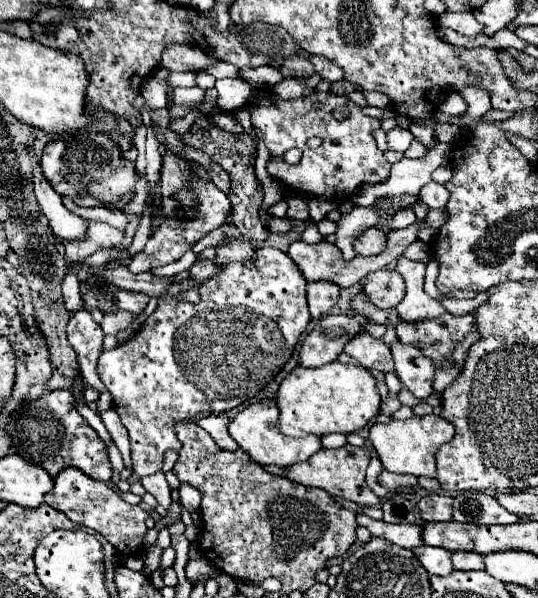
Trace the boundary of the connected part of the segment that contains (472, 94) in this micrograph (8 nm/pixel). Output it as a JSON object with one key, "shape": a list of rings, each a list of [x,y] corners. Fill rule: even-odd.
{"shape":[[[469,87],[469,89],[461,91],[461,95],[463,95],[463,99],[465,99],[467,105],[469,105],[469,109],[467,109],[465,117],[463,117],[461,127],[465,127],[465,131],[469,131],[469,129],[473,129],[473,127],[481,121],[481,117],[491,109],[491,103],[489,103],[487,93],[483,93],[481,89],[475,89],[475,87]]]}

